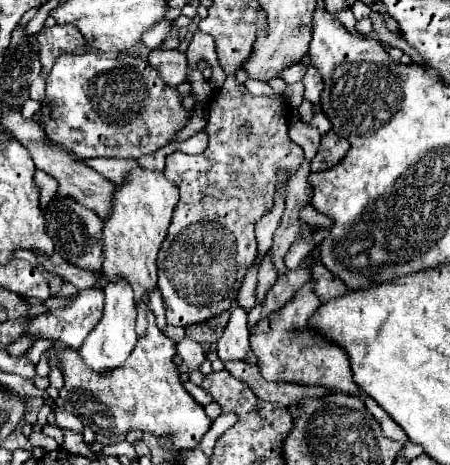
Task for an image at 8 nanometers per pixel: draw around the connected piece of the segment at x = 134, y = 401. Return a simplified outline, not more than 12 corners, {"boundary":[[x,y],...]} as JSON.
{"boundary":[[148,311],[118,369],[62,347],[64,409],[100,439],[140,429],[192,449],[212,423]]}

